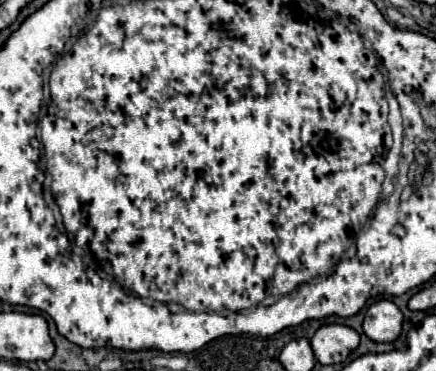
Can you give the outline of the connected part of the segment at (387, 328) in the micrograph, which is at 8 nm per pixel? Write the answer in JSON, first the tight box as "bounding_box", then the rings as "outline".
{"bounding_box":[364,299,402,341],"outline":[[[382,299],[368,307],[364,315],[364,333],[372,341],[394,341],[402,331],[402,311],[390,301]]]}

